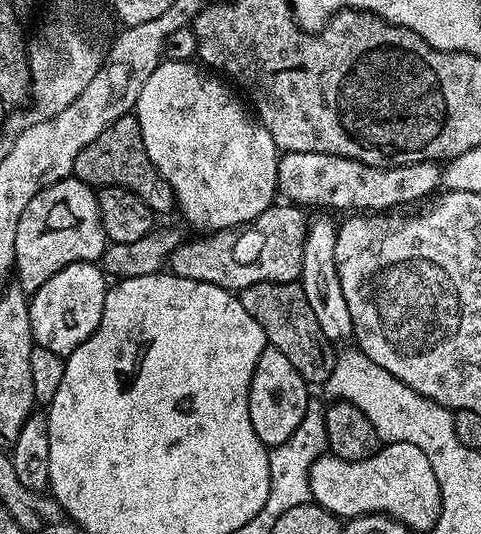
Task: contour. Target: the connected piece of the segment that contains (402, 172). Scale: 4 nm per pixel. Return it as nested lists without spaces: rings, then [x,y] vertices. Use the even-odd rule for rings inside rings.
[[[295,151],[283,154],[278,161],[278,191],[286,194],[283,196],[291,204],[307,208],[318,206],[318,209],[339,207],[346,211],[342,213],[386,213],[397,203],[412,203],[425,195],[433,196],[441,182],[442,167],[437,162],[413,163],[403,167],[369,167],[339,155]]]

